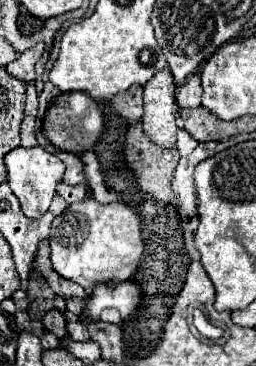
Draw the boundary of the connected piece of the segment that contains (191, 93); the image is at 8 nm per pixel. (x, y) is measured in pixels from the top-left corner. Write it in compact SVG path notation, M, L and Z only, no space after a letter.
M193 74L193 76L189 76L187 84L183 84L179 88L177 104L181 108L199 108L201 106L201 94L203 94L201 78L199 78L199 74Z

